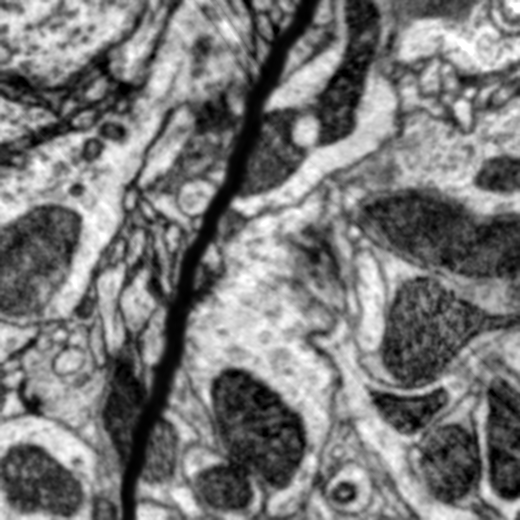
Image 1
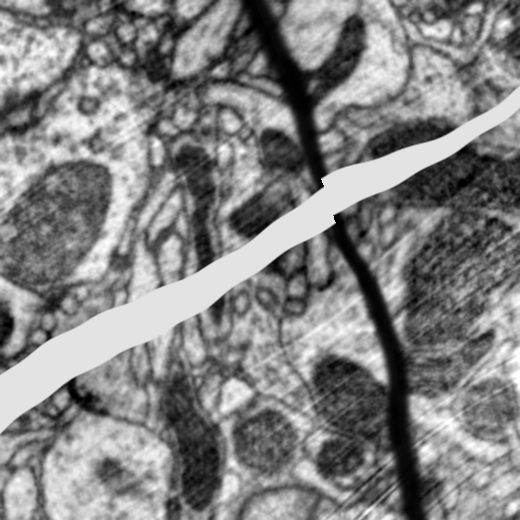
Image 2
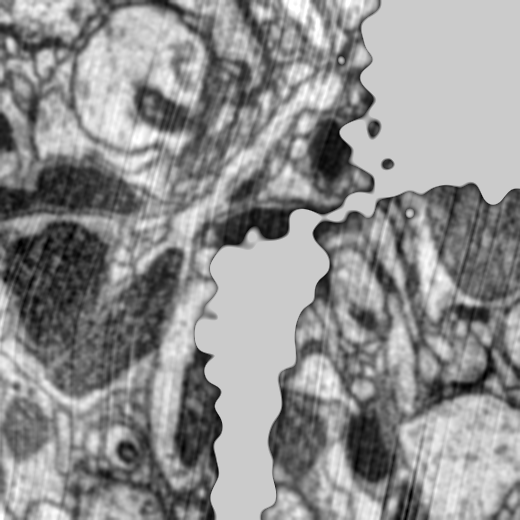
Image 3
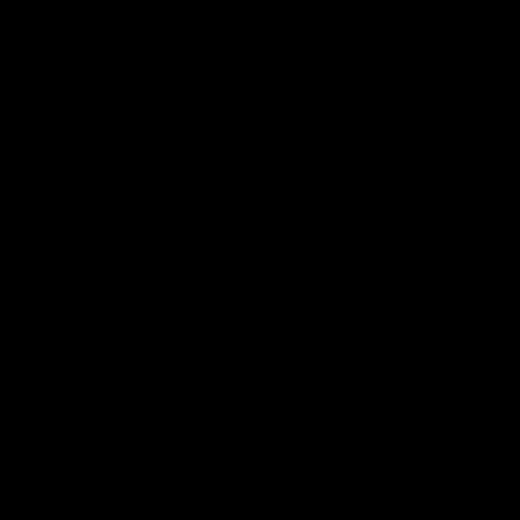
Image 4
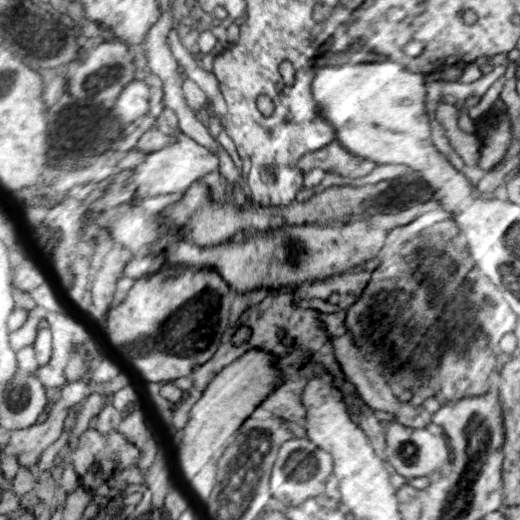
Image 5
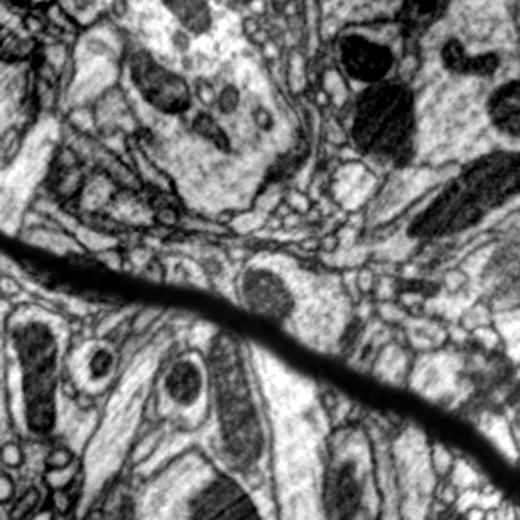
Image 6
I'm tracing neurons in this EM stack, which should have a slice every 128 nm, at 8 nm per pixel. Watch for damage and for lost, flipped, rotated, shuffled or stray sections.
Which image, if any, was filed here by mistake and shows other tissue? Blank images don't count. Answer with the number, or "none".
none

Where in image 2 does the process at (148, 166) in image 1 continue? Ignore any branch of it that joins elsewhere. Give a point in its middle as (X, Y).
(199, 48)

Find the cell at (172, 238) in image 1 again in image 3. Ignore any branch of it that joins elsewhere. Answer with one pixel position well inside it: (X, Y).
(298, 149)

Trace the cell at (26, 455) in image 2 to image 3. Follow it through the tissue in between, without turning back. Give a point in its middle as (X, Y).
(491, 383)

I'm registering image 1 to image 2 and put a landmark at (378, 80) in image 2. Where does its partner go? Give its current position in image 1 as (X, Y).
(361, 158)

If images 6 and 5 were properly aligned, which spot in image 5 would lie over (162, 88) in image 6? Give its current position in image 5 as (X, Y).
(303, 120)

